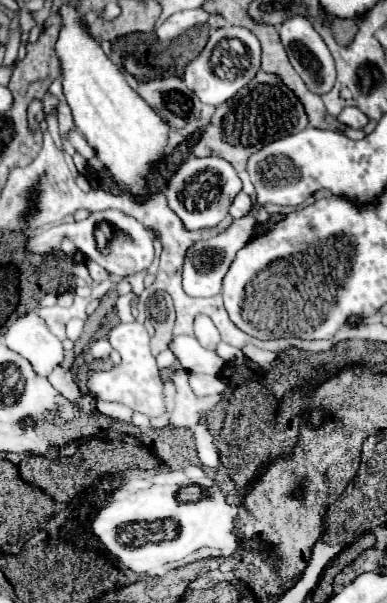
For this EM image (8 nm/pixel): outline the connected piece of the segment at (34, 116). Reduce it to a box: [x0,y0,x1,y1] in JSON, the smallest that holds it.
[28,100,44,130]

